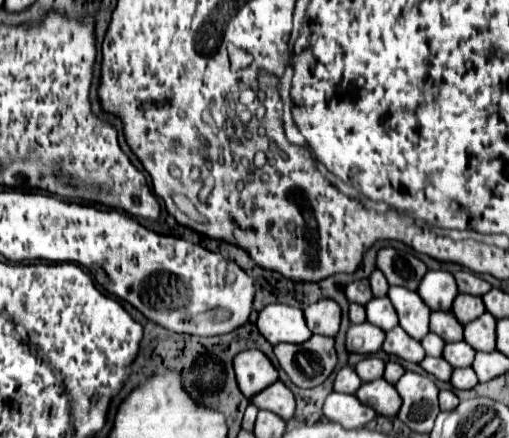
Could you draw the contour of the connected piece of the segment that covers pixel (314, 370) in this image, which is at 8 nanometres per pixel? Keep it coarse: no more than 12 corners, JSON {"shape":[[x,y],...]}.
{"shape":[[333,337],[277,343],[297,387],[317,387],[337,365]]}

